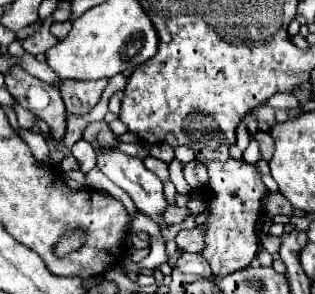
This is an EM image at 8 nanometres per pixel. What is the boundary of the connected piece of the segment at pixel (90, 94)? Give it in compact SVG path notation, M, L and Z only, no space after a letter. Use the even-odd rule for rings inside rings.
M60 80L60 94L62 100L68 108L68 112L72 114L84 114L88 112L92 106L96 106L96 102L100 100L104 88L106 88L108 80L90 80L90 82L80 82L80 80Z

